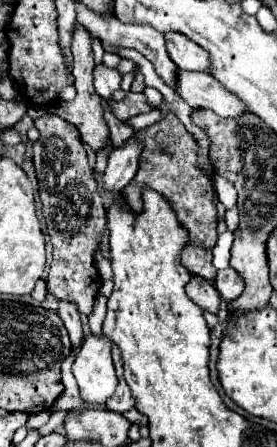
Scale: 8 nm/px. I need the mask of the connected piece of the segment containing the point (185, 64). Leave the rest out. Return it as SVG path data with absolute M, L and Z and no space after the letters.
M164 32L166 48L176 66L182 70L202 70L208 72L208 52L200 48L196 42L192 42L188 36L180 32Z

